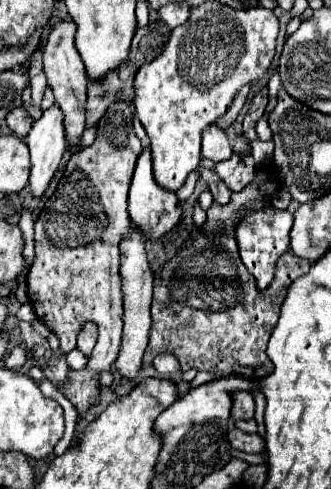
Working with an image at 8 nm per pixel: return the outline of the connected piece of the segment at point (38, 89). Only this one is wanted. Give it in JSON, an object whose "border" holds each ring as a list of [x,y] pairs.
{"border":[[[42,71],[42,73],[38,73],[36,77],[32,77],[32,79],[30,79],[30,89],[32,89],[32,99],[34,99],[34,105],[40,105],[40,101],[42,101],[42,95],[44,95],[46,87],[48,87],[48,83],[46,83],[46,75],[44,75],[44,71]]]}

